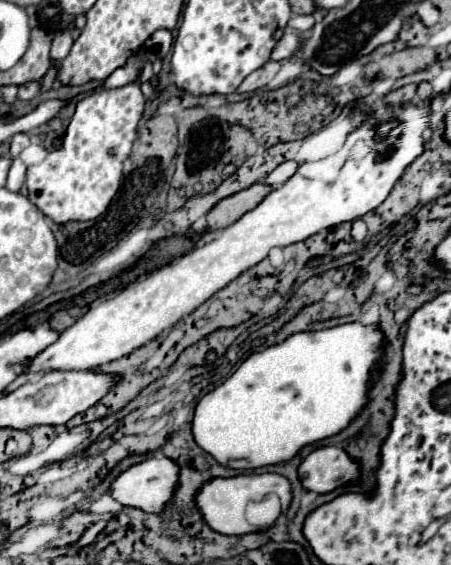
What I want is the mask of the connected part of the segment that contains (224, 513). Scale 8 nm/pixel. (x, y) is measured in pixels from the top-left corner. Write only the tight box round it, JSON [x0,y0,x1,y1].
[194,473,292,535]

